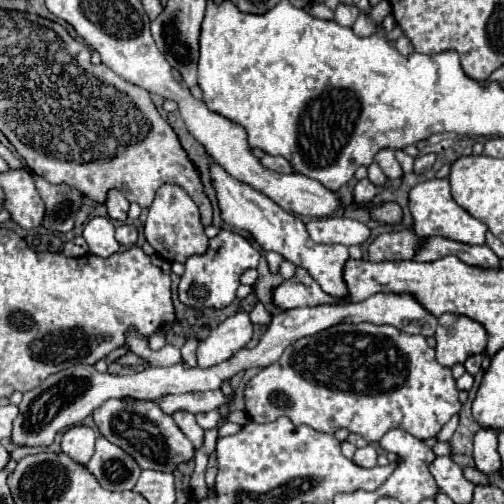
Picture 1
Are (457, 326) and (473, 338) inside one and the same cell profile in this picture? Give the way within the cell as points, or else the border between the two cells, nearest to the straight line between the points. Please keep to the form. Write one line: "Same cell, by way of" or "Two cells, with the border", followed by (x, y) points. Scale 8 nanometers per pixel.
Same cell, by way of (464, 334)

